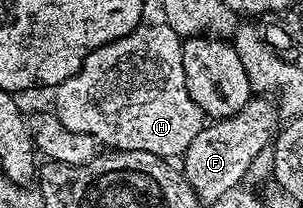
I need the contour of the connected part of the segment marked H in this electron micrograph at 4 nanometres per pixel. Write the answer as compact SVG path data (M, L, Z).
M144 21L125 37L93 48L83 59L81 69L54 88L53 110L65 129L89 133L104 148L116 151L148 151L171 161L182 156L193 137L205 126L205 116L197 101L189 97L183 72L183 40L162 21Z

